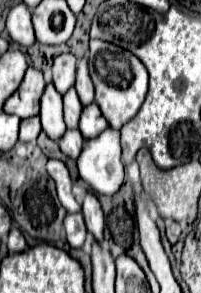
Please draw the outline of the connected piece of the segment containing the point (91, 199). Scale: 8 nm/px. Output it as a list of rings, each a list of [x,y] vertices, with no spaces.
[[[92,192],[84,194],[82,214],[84,214],[84,220],[86,220],[88,232],[94,236],[94,240],[100,242],[102,240],[102,232],[104,232],[104,214],[102,214],[98,198]]]

